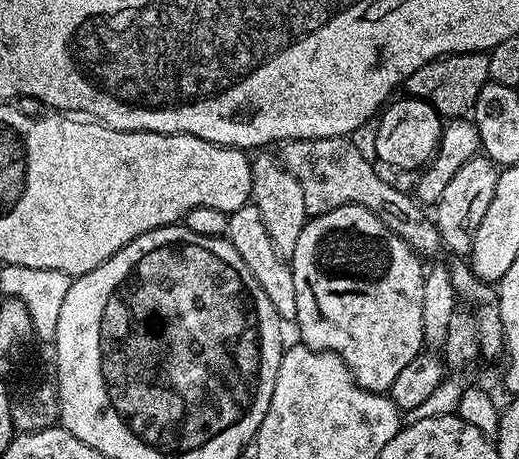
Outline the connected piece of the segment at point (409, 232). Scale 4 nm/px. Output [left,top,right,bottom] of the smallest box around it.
[278,136,437,254]

